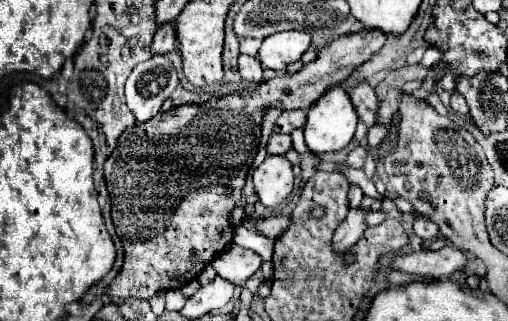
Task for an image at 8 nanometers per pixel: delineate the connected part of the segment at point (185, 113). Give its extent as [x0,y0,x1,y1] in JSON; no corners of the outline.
[105,29,387,301]

